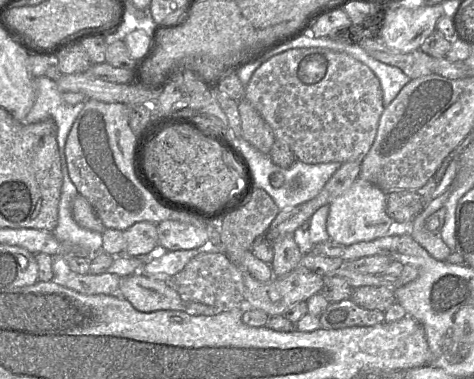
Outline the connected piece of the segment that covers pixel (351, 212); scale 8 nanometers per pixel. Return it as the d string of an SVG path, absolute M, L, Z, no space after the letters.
M357 178L349 189L329 204L326 220L329 239L343 245L351 245L392 234L394 221L386 212L386 197L387 193L379 187Z

